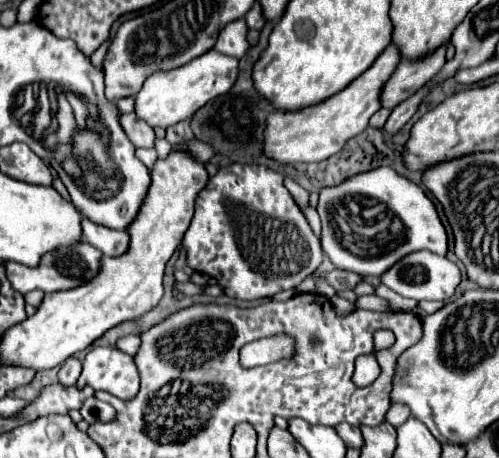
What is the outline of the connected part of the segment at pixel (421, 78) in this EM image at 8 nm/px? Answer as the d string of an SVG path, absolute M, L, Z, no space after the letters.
M442 46L428 58L422 58L420 62L402 60L392 72L392 76L388 78L388 82L384 84L380 92L380 104L392 110L396 104L412 96L420 86L424 86L442 68L442 64L446 62L444 52L446 48Z

